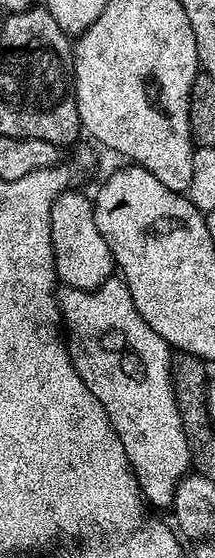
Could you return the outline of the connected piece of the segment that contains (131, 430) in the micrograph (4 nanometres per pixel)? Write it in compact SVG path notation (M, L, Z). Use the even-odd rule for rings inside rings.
M113 275L96 289L64 288L57 300L73 367L105 407L105 415L109 415L121 447L125 447L144 502L170 510L179 481L192 468L189 443L171 386L172 350L141 319L122 276Z

